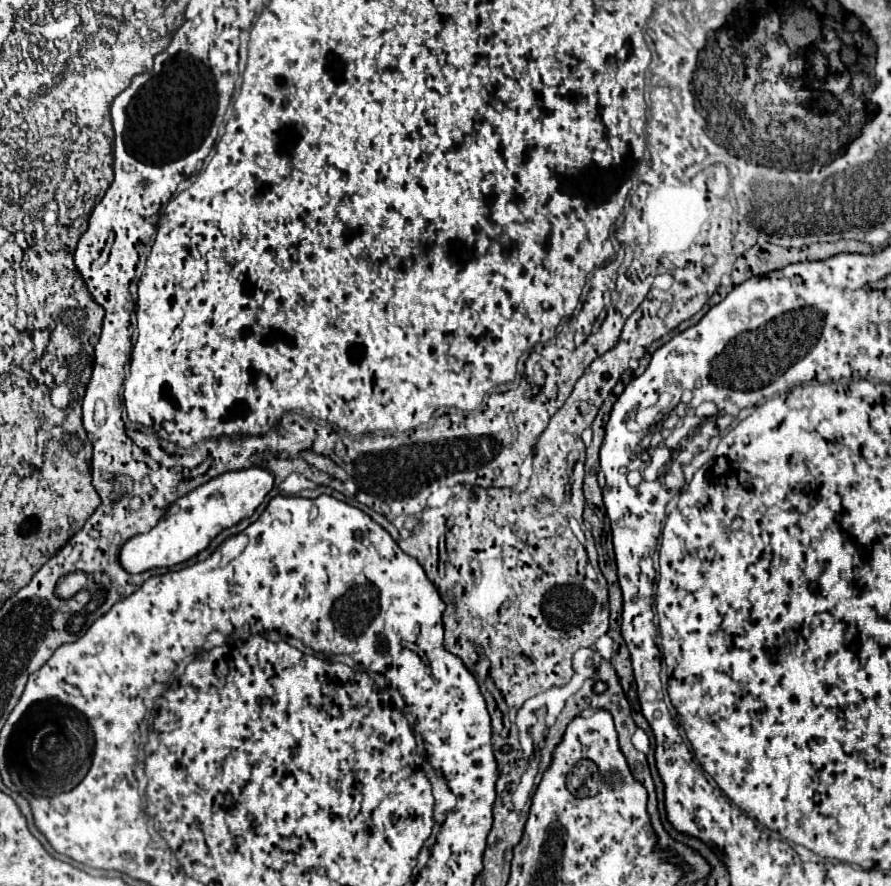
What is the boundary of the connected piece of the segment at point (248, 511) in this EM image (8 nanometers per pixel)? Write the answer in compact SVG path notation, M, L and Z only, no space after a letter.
M249 467L241 471L223 473L205 485L193 489L191 493L179 497L175 503L179 505L179 513L171 517L163 517L151 531L131 537L119 553L121 567L127 573L143 573L157 567L173 567L177 563L185 563L195 557L213 537L217 537L223 529L251 517L255 509L265 501L267 493L273 489L275 477L271 471L261 467Z

